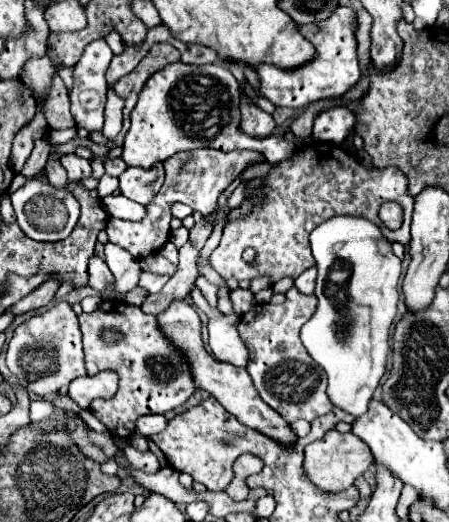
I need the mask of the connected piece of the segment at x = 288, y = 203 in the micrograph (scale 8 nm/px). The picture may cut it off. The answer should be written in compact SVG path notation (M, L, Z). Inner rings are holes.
M309 143L299 147L291 159L281 161L267 177L253 179L249 189L259 185L265 187L265 193L269 197L267 203L257 205L249 217L227 223L221 243L211 253L211 265L225 281L231 277L235 277L237 281L255 279L259 275L271 275L273 281L279 281L283 277L297 279L305 269L315 265L309 247L311 231L337 215L369 219L389 241L407 245L411 239L409 225L413 197L405 193L405 175L399 169L369 171L353 155L337 145ZM385 201L395 201L403 207L403 225L397 231L389 231L377 217L377 211ZM247 247L253 247L257 251L253 265L241 259L241 253Z

